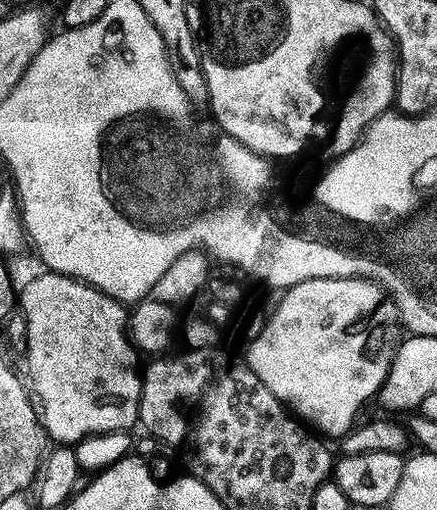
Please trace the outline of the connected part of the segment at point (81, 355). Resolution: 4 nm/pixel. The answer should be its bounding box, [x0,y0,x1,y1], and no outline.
[20,273,144,445]

